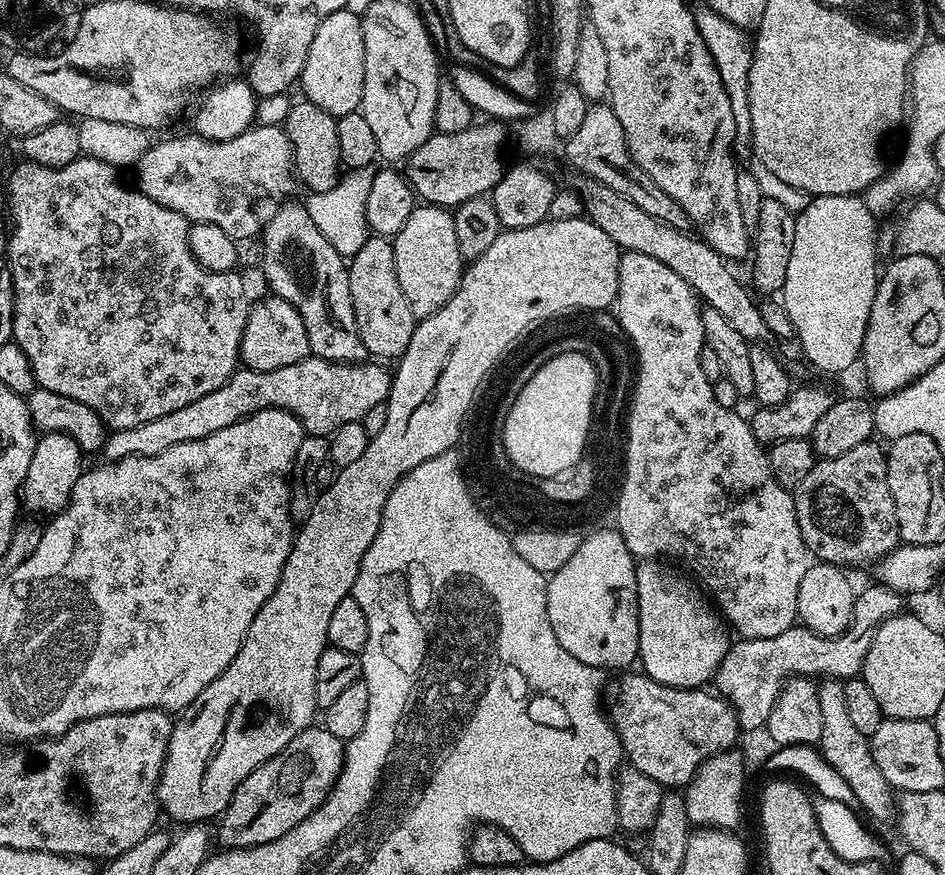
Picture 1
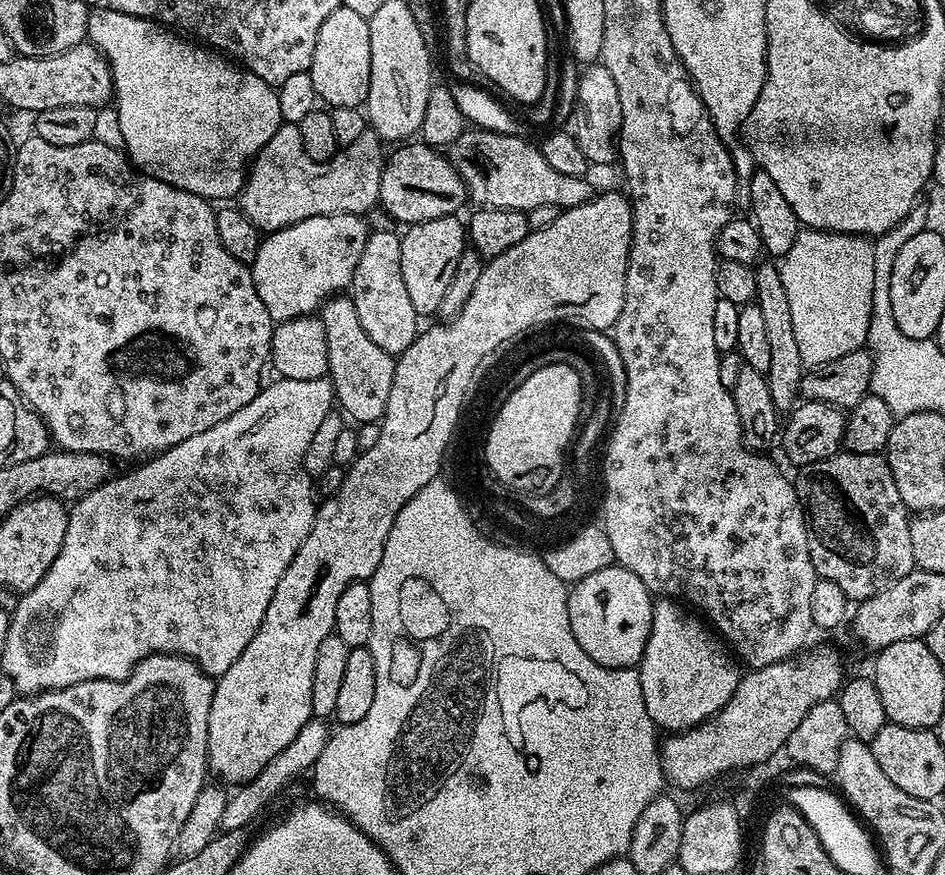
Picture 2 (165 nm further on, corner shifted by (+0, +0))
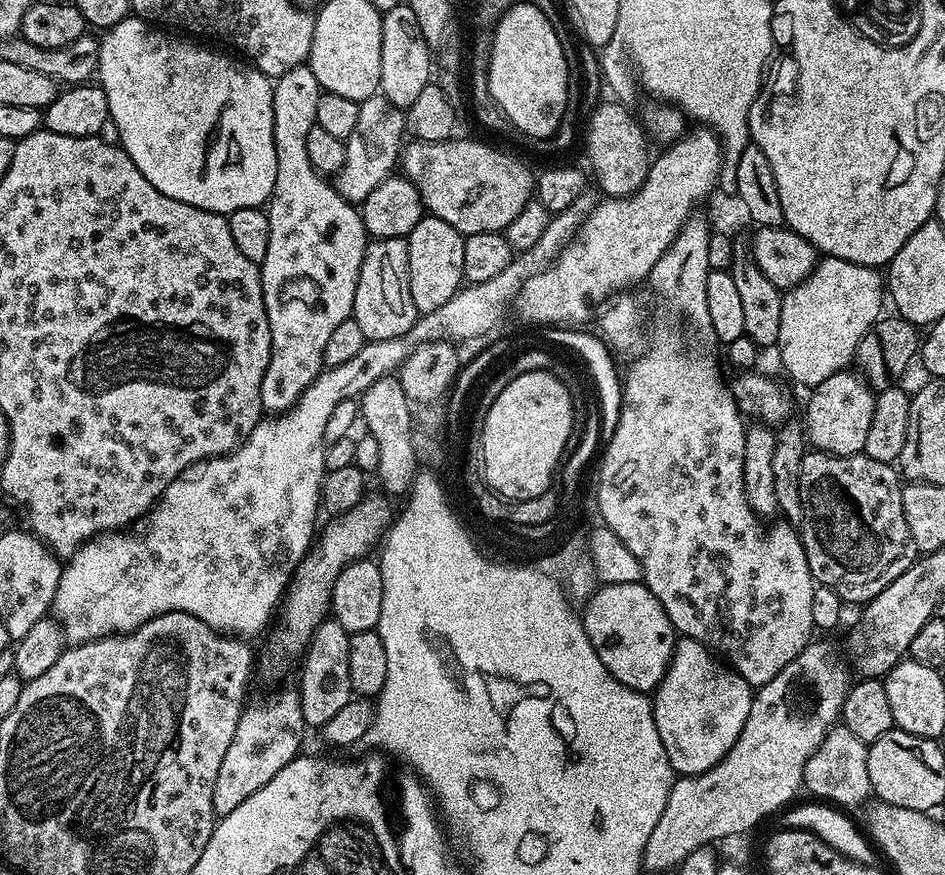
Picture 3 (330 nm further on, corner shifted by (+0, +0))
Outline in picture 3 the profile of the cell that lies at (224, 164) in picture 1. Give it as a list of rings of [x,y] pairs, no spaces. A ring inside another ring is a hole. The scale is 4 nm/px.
[[[383,94],[361,100],[358,122],[354,125],[354,134],[350,134],[350,138],[346,141],[348,157],[342,170],[335,173],[334,176],[338,194],[342,194],[342,198],[346,198],[350,204],[363,205],[370,190],[377,188],[380,183],[397,171],[405,140],[405,109],[394,106],[394,102],[387,100]]]

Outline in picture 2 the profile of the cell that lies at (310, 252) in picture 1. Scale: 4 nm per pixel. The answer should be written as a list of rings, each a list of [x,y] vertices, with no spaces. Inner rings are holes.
[[[337,294],[325,300],[318,309],[318,315],[321,322],[326,326],[328,376],[332,381],[335,403],[342,409],[343,415],[349,421],[356,420],[352,422],[357,425],[375,424],[383,420],[386,402],[390,402],[390,386],[394,386],[396,360],[386,350],[382,350],[382,346],[370,342],[366,330],[362,330],[362,321],[358,319],[358,310],[354,310],[351,295]]]

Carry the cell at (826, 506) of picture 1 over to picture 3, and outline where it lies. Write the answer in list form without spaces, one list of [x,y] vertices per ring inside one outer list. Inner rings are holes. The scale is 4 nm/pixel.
[[[805,451],[802,458],[802,510],[804,511],[802,539],[808,565],[812,571],[812,579],[816,581],[817,585],[834,590],[834,594],[838,594],[845,605],[857,604],[857,606],[863,606],[867,604],[869,600],[873,600],[878,594],[882,594],[882,590],[886,590],[886,586],[890,586],[890,582],[894,582],[894,578],[898,578],[898,574],[906,574],[906,570],[918,559],[916,544],[910,538],[910,526],[906,526],[906,514],[902,506],[902,477],[892,464],[878,462],[874,458],[863,454],[858,456],[832,456],[829,452]]]

